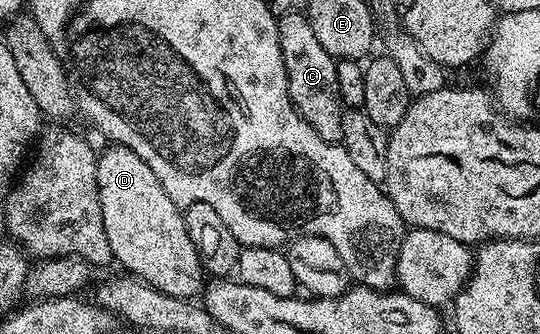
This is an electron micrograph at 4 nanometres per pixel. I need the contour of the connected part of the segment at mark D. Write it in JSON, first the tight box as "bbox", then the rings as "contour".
{"bbox":[97,145,207,300],"contour":[[[109,145],[106,146],[106,151],[103,150],[97,156],[97,184],[99,185],[99,205],[103,209],[103,229],[107,229],[107,241],[111,245],[111,253],[113,254],[114,260],[119,264],[122,263],[123,266],[126,267],[128,274],[130,276],[136,277],[141,280],[143,283],[149,284],[149,286],[155,288],[156,291],[162,291],[163,293],[167,293],[171,297],[179,297],[180,299],[188,299],[192,300],[194,297],[200,296],[203,291],[203,284],[206,282],[207,279],[207,272],[204,267],[201,265],[201,258],[199,257],[199,253],[195,249],[195,245],[191,241],[191,237],[187,233],[187,225],[185,224],[185,217],[182,211],[182,208],[177,207],[175,205],[175,201],[171,201],[171,197],[167,197],[167,189],[163,189],[163,185],[159,185],[159,177],[155,177],[155,173],[151,173],[151,165],[147,165],[147,161],[143,161],[143,157],[139,157],[139,153],[135,153],[129,147],[122,147],[120,145]]]}

